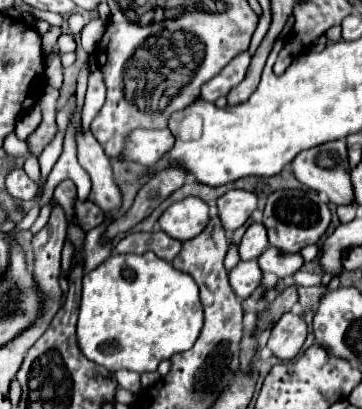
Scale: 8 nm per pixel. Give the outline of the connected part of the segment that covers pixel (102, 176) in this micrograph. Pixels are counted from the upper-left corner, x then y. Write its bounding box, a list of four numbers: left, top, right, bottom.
[76,132,122,212]

